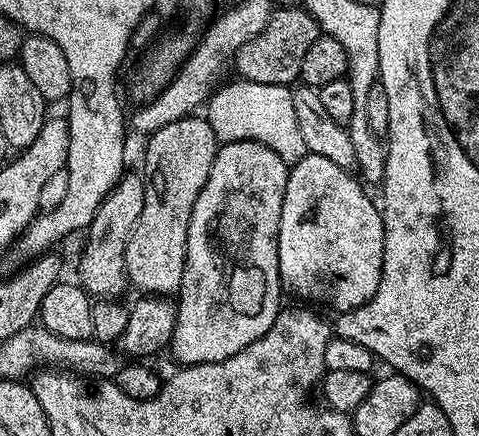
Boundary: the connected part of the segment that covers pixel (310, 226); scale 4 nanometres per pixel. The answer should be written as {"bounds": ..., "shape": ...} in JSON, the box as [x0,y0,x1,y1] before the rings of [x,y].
{"bounds":[277,154,385,313],"shape":[[[308,154],[290,166],[277,234],[281,285],[288,294],[290,291],[301,298],[298,300],[310,304],[326,303],[334,307],[334,312],[344,313],[362,307],[375,293],[381,280],[385,252],[385,220],[378,204],[376,207],[369,200],[364,189],[362,180],[352,170],[327,161],[327,157]]]}

